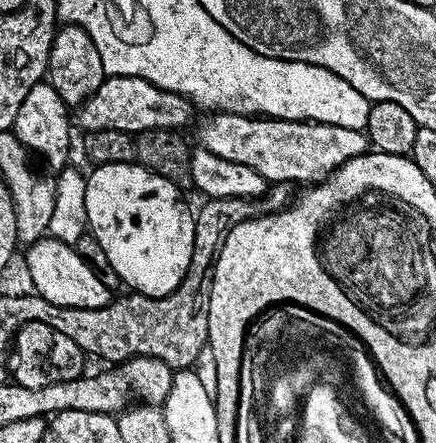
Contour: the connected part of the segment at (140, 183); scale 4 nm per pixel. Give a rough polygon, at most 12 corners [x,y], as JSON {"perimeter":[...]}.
{"perimeter":[[88,173],[87,228],[122,285],[166,296],[193,260],[182,189]]}

